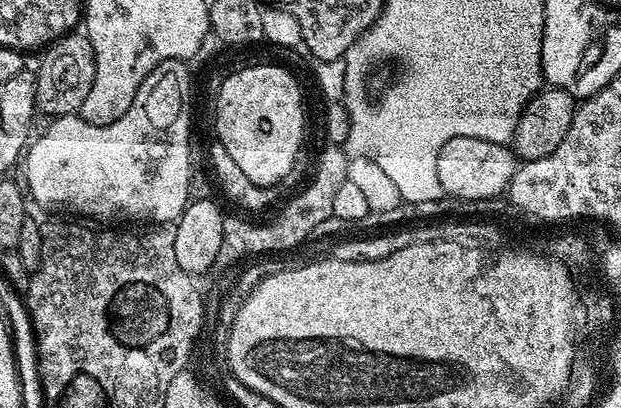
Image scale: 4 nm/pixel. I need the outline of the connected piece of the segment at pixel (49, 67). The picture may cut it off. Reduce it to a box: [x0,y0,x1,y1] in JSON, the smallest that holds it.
[34,31,95,119]

